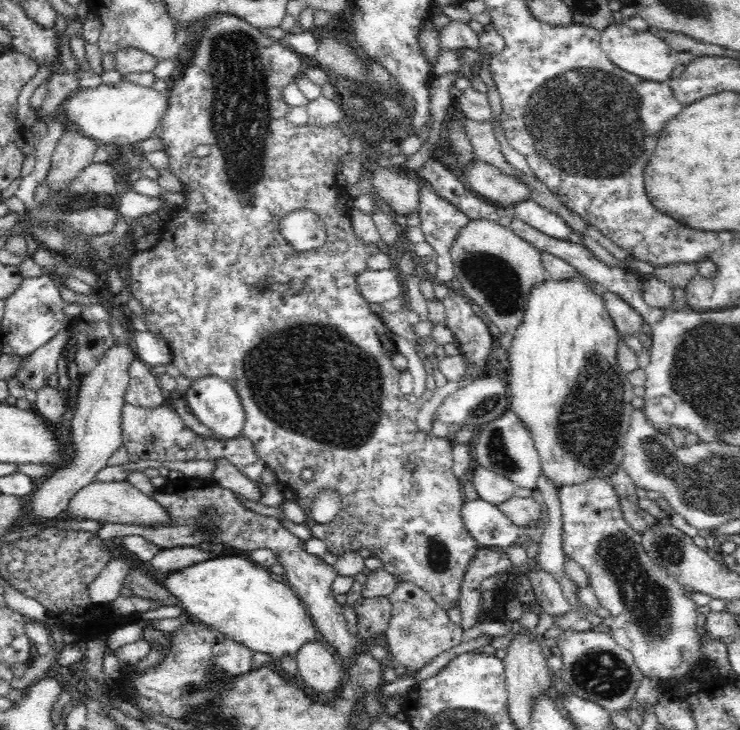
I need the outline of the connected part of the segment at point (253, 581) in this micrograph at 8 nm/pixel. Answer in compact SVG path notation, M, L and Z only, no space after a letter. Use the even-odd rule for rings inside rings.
M223 555L194 563L188 568L167 574L163 585L180 601L180 607L190 619L211 626L253 653L268 654L271 658L269 664L275 669L282 664L283 657L295 658L300 648L307 643L325 642L320 631L316 630L310 615L307 614L305 606L286 581L279 582L272 579L269 568L256 566L244 555Z

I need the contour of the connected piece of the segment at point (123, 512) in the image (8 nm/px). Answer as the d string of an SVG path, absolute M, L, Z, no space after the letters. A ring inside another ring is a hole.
M128 480L120 482L92 482L81 488L69 500L65 512L60 518L74 520L97 520L98 523L136 524L153 526L166 518L165 511L153 498L136 489Z

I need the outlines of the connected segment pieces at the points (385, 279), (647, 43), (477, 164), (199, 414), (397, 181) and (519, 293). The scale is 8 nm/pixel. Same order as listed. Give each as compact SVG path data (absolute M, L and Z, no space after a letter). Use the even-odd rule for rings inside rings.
M364 270L357 277L357 286L361 295L370 303L383 305L384 302L392 300L404 294L404 283L399 275L392 270Z
M614 22L606 30L602 30L599 44L606 57L616 66L649 81L668 81L674 66L679 63L679 53L672 50L662 37L650 33L649 30L636 31L621 22Z
M477 158L470 168L464 168L463 175L474 193L498 208L513 207L531 198L522 181Z
M207 376L192 381L192 386L184 395L186 402L192 409L192 414L208 427L216 439L228 440L241 437L245 426L246 416L238 391L217 376Z
M379 166L372 171L371 183L375 193L402 216L418 213L420 204L420 179L414 175L399 172L397 166L384 168Z
M485 218L468 220L468 224L460 230L458 238L454 240L450 248L450 257L454 265L455 278L461 283L461 289L466 292L468 300L474 300L486 312L488 318L496 324L501 333L514 333L523 321L524 313L527 312L531 290L548 279L543 258L540 257L540 251L535 246L522 240L509 228Z

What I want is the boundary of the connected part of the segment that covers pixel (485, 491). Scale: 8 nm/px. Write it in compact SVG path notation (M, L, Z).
M482 466L472 470L471 483L475 486L478 498L494 506L514 498L514 489L517 487L508 478Z

